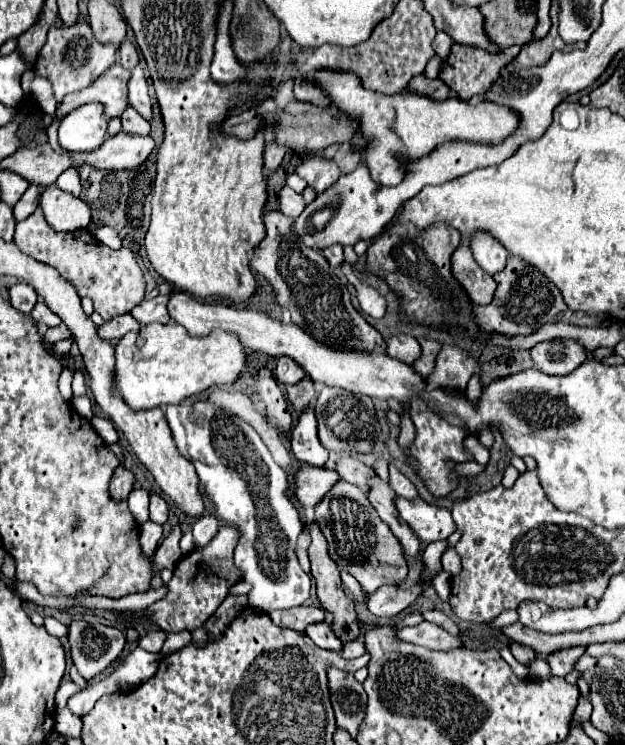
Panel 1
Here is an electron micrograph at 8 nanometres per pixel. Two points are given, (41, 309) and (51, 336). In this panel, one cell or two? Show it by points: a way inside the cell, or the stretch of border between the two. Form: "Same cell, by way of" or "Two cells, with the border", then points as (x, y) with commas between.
Two cells, with the border (44, 329), (57, 327), (58, 325), (60, 325), (60, 323), (63, 322)

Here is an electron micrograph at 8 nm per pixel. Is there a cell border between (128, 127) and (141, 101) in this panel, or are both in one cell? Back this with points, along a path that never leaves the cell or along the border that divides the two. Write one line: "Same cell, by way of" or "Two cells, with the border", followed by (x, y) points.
Two cells, with the border (129, 106), (132, 106), (134, 109), (136, 109), (136, 111), (140, 113), (140, 115), (144, 117), (145, 120), (151, 122)

